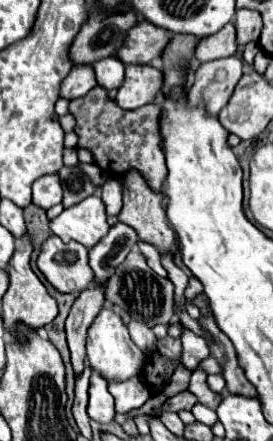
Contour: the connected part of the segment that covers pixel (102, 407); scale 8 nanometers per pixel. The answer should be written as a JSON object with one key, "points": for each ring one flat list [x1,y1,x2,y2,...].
{"points":[[92,372,90,376,90,402,88,402,88,416,94,422,110,424,114,422,114,398,108,392,108,382,98,374]]}

